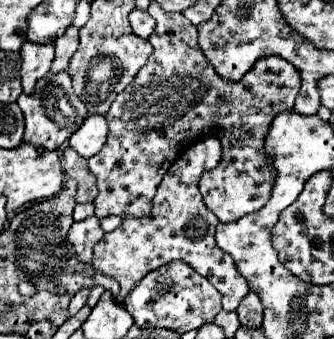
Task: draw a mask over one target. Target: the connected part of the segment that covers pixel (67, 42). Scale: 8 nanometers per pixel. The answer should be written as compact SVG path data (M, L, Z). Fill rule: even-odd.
M67 28L65 36L55 40L55 60L51 66L51 74L59 74L67 70L71 56L79 48L79 30L77 28Z

